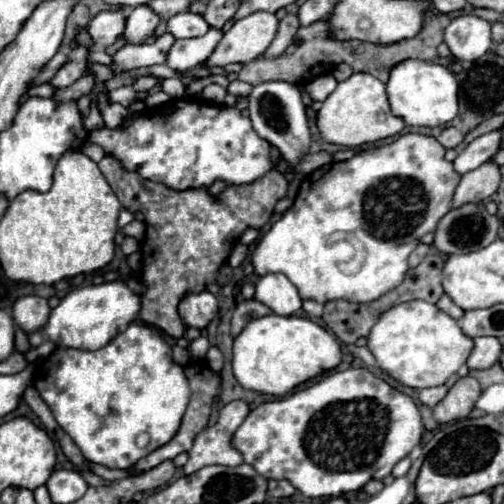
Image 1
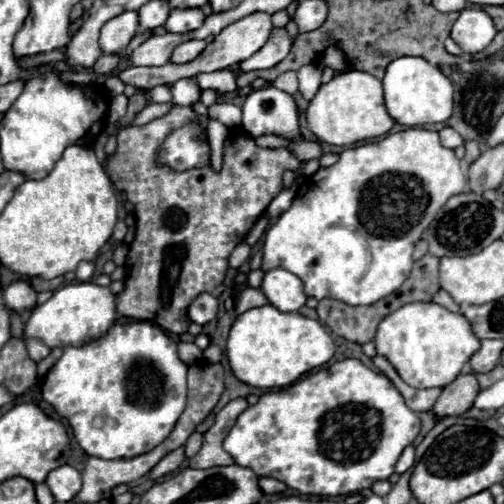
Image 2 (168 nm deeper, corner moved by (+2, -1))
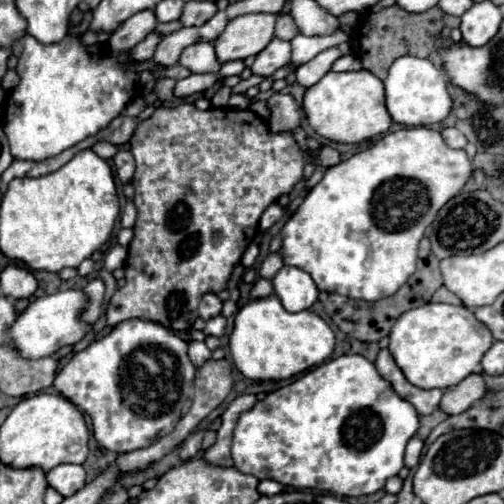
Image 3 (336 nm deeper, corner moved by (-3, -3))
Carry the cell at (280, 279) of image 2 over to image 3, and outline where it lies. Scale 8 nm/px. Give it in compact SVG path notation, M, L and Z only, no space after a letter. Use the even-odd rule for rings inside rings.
M283 266L271 282L273 282L275 294L281 298L285 310L289 312L301 312L311 308L319 296L319 290L313 278L301 268Z

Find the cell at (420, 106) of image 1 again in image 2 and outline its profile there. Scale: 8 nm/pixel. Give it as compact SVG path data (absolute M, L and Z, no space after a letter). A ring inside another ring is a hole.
M402 56L388 64L384 84L384 100L388 114L402 126L424 126L446 122L452 116L452 82L438 66L418 56Z

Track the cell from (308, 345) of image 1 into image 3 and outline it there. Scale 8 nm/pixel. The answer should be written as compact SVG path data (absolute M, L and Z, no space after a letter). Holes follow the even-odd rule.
M277 296L249 300L235 316L229 348L237 370L249 380L287 380L327 360L335 346L329 324L311 310L287 312Z

